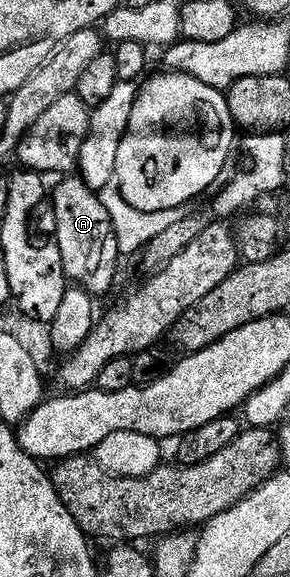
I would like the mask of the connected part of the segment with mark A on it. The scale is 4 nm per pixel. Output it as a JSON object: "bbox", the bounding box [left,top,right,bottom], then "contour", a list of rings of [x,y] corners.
{"bbox":[52,176,122,296],"contour":[[[69,176],[57,187],[52,187],[53,218],[57,221],[55,241],[59,248],[59,256],[63,256],[65,268],[70,279],[73,278],[80,289],[90,296],[105,294],[113,286],[117,278],[117,258],[122,252],[117,246],[116,234],[113,231],[111,216],[100,203],[98,195],[90,190],[78,177]]]}

